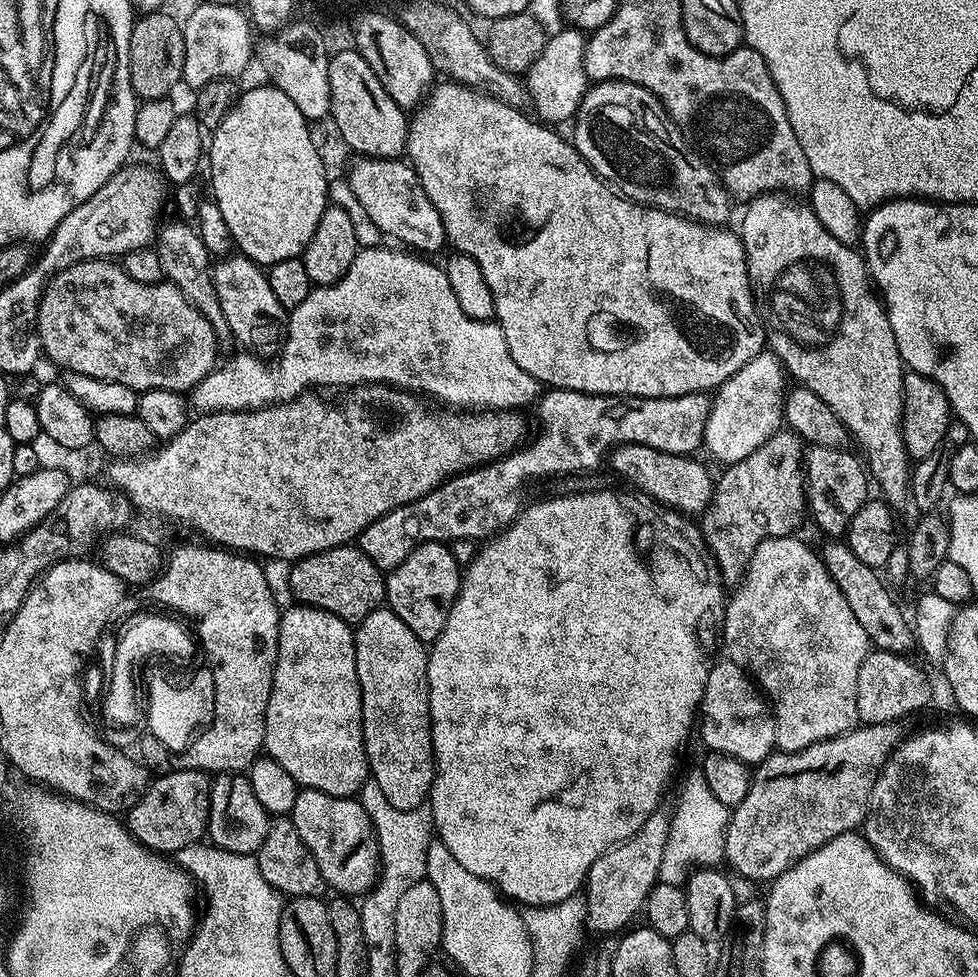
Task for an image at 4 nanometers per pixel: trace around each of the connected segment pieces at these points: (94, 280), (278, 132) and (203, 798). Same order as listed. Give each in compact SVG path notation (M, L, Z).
M112 258L83 260L80 264L75 264L66 270L57 272L48 281L40 299L38 314L36 315L36 332L40 336L40 347L43 355L47 359L49 356L58 367L64 368L63 371L65 373L77 372L78 374L86 374L90 378L98 378L106 382L122 382L122 386L130 386L137 394L149 392L155 388L174 390L175 392L183 392L185 394L191 393L196 384L202 382L202 378L206 378L211 374L213 368L217 367L218 364L218 360L216 360L216 343L218 343L216 332L213 331L206 317L184 297L182 290L178 290L175 284L167 282L162 284L134 282L134 278L130 278L130 274L126 274L124 267Z
M265 86L265 88L252 88L249 92L248 89L241 91L240 99L232 107L230 114L226 114L224 121L211 133L210 143L206 148L206 164L212 167L211 199L216 201L218 210L222 210L222 218L226 218L226 226L230 226L230 234L235 247L248 259L261 266L271 266L278 262L303 257L305 246L310 242L310 238L314 238L318 218L322 218L325 208L329 207L328 181L330 176L329 173L324 173L324 160L320 157L320 152L316 149L315 142L312 141L312 132L308 128L311 128L309 121L304 119L298 106L294 106L294 102L290 102L290 98L286 98L286 94L282 94L282 90Z
M168 770L165 773L165 776L160 776L157 780L155 777L137 804L128 809L126 827L139 844L144 844L153 852L175 854L181 852L186 846L201 843L205 839L208 831L208 811L212 797L213 777L207 772L198 770Z

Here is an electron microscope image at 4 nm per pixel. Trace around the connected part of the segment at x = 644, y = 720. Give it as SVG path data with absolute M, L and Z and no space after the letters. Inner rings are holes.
M577 490L571 494L556 494L553 500L540 500L537 504L532 504L528 509L521 511L511 524L501 527L483 545L484 549L473 558L462 572L460 589L456 595L454 606L450 610L450 614L446 618L446 626L442 626L442 630L438 634L438 638L431 641L430 651L428 654L428 701L430 702L430 718L432 719L432 754L436 757L436 777L432 780L432 791L430 793L430 806L432 804L432 824L436 827L439 843L446 846L446 850L450 850L450 854L454 854L454 858L458 858L458 862L462 862L462 866L466 866L466 870L470 870L470 874L478 874L478 878L489 880L492 887L499 890L505 897L511 898L520 906L535 906L537 904L557 904L562 900L569 900L577 895L576 892L581 891L582 885L588 879L588 871L590 866L594 866L594 862L598 862L598 858L602 858L602 854L606 854L614 845L629 840L640 827L646 822L646 818L650 818L650 814L654 814L660 807L660 799L664 796L664 787L668 784L668 779L672 776L672 771L676 768L676 755L680 752L680 747L684 744L684 739L688 736L688 731L693 731L694 725L698 720L698 709L704 691L706 690L706 678L711 670L713 661L708 660L708 651L712 648L712 643L718 640L718 624L712 620L700 620L700 611L705 608L708 612L713 612L716 618L723 617L724 605L726 603L726 592L722 584L696 584L692 594L688 594L686 600L660 600L654 594L652 582L644 571L644 566L640 561L640 553L636 551L636 539L630 534L630 526L634 523L633 517L628 517L628 512L624 509L624 504L609 490ZM596 654L598 660L604 660L604 674L588 674L588 656Z

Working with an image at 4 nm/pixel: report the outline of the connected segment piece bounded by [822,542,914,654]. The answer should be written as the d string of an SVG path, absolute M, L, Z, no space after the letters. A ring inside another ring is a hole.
M828 542L822 548L822 559L830 578L834 578L838 590L842 590L842 598L846 598L854 618L858 618L862 630L866 630L869 641L881 652L911 653L914 648L913 625L888 593L885 577L877 569L866 566L866 562L862 562L862 558L858 558L858 554L854 554L844 542Z

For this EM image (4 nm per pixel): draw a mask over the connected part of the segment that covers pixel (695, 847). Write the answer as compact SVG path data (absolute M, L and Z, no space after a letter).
M696 768L685 778L676 808L669 817L667 844L659 866L659 881L666 885L682 886L693 872L717 867L717 863L725 859L725 830L730 819L730 810L712 793L703 771Z

